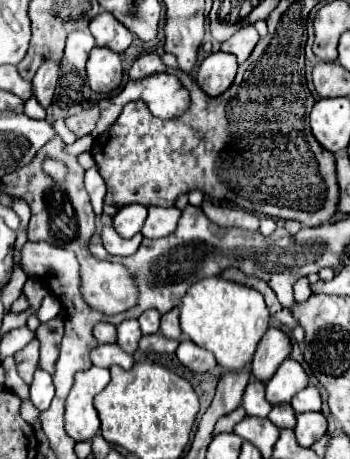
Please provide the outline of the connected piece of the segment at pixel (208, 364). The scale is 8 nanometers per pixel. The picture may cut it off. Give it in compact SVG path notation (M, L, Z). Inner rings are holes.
M190 339L180 341L180 347L178 347L176 355L178 355L178 359L184 367L188 367L190 371L196 371L196 373L206 373L206 371L216 367L214 355L210 351L194 345Z

